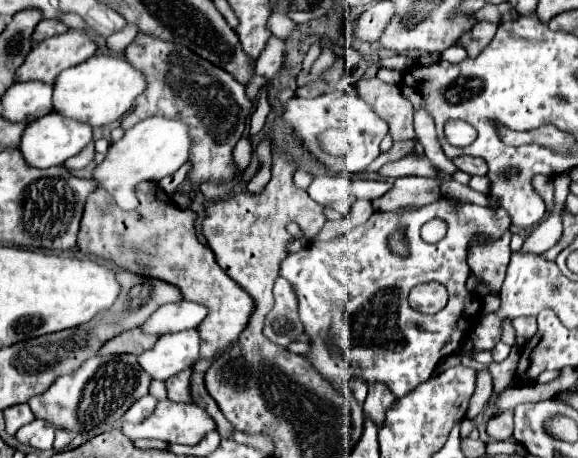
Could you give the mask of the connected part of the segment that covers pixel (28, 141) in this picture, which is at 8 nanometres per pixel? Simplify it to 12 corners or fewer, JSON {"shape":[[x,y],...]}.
{"shape":[[47,114],[25,126],[19,150],[33,168],[79,154],[93,128]]}

